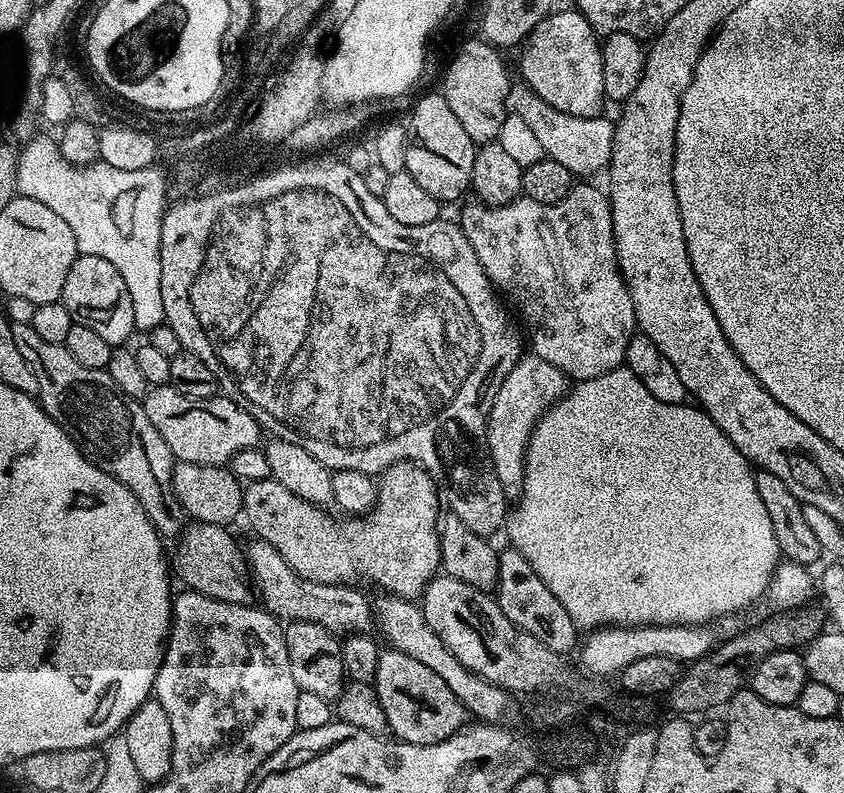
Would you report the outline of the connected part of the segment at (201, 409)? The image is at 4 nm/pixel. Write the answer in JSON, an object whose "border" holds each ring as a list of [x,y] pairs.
{"border":[[[171,383],[152,386],[148,389],[143,401],[144,413],[150,422],[154,422],[154,430],[170,446],[173,457],[186,464],[227,465],[242,450],[255,448],[261,442],[260,424],[251,416],[247,407],[239,408],[224,394],[217,394],[209,400],[190,398],[190,394],[182,394]]]}

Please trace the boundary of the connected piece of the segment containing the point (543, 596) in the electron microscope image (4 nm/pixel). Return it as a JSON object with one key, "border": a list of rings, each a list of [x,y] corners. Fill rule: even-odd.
{"border":[[[511,546],[505,548],[505,552],[499,553],[500,581],[494,590],[494,599],[500,605],[502,614],[506,614],[510,622],[517,624],[523,632],[529,632],[531,636],[538,638],[550,650],[567,654],[572,647],[575,649],[578,625],[572,621],[570,614],[566,614],[566,606],[562,606],[562,602],[554,598],[550,586],[546,586],[546,582],[538,578],[534,566],[526,562],[518,549]]]}

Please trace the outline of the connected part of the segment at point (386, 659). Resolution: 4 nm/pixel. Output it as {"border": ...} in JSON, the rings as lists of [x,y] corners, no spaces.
{"border":[[[381,651],[374,687],[378,702],[382,702],[382,710],[386,710],[389,731],[397,741],[405,744],[437,744],[465,727],[464,706],[454,696],[450,686],[446,686],[446,682],[442,682],[442,678],[434,674],[430,666],[422,666],[422,662],[404,652]]]}

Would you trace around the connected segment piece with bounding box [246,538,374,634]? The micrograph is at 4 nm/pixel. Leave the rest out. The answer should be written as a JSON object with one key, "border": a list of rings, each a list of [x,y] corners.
{"border":[[[252,538],[248,544],[247,567],[258,593],[258,600],[267,611],[284,622],[301,620],[322,626],[337,634],[368,634],[373,630],[374,608],[359,592],[359,587],[348,584],[319,584],[302,578],[289,566],[286,558],[270,546],[270,542]]]}

